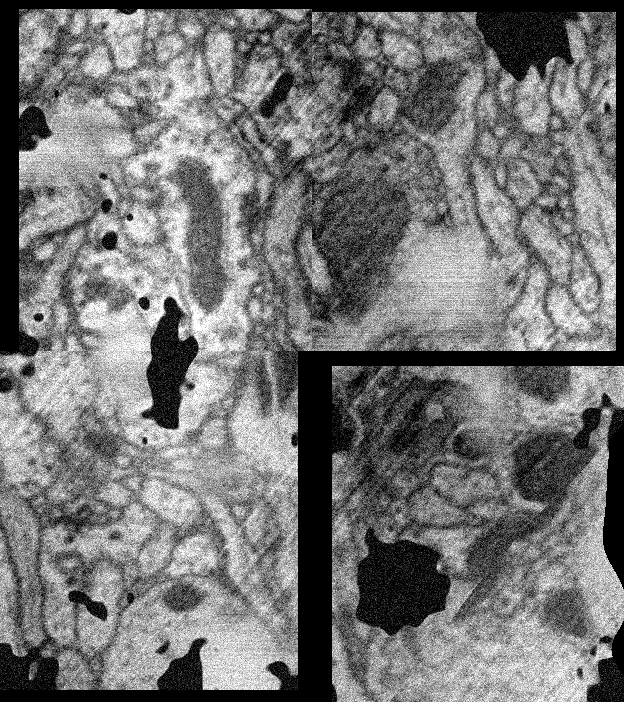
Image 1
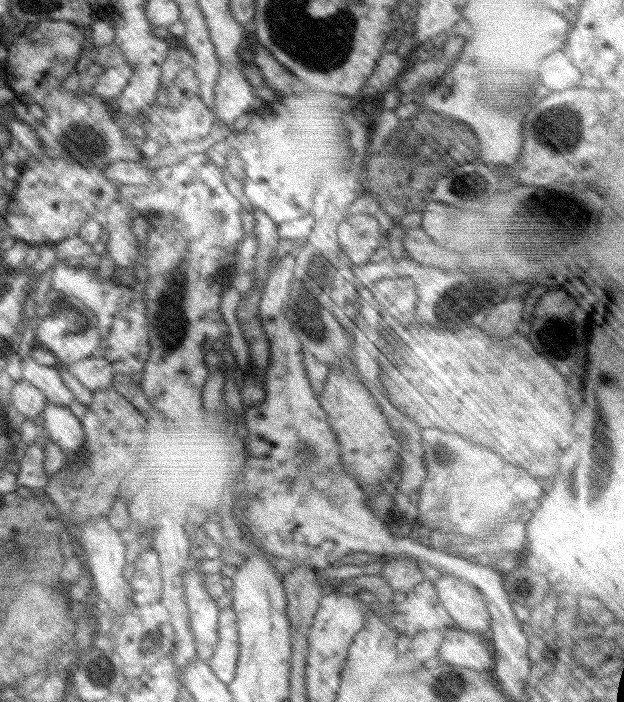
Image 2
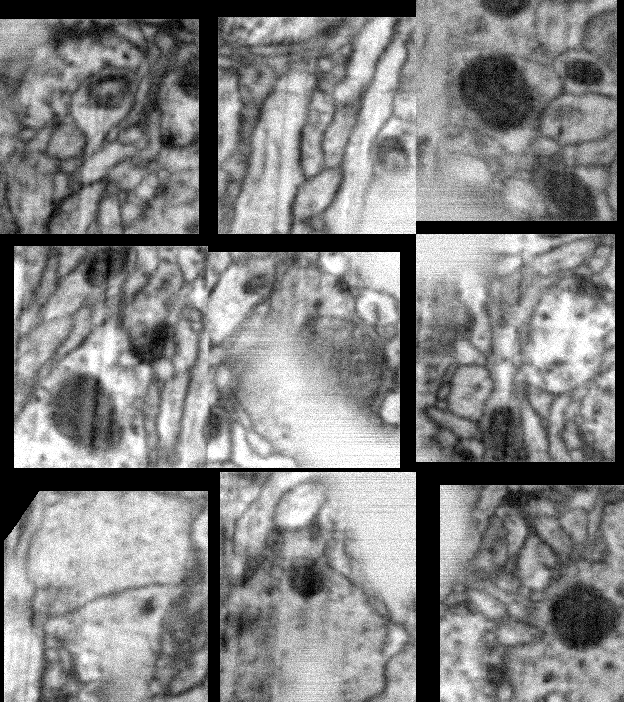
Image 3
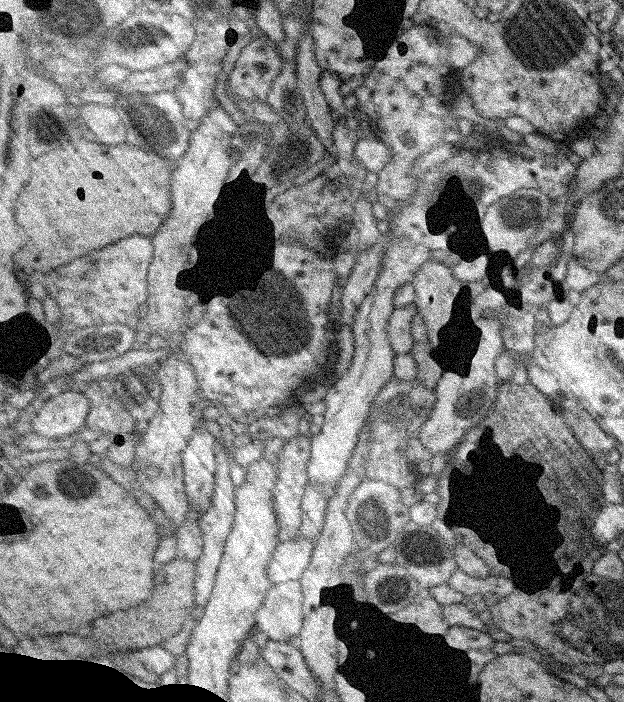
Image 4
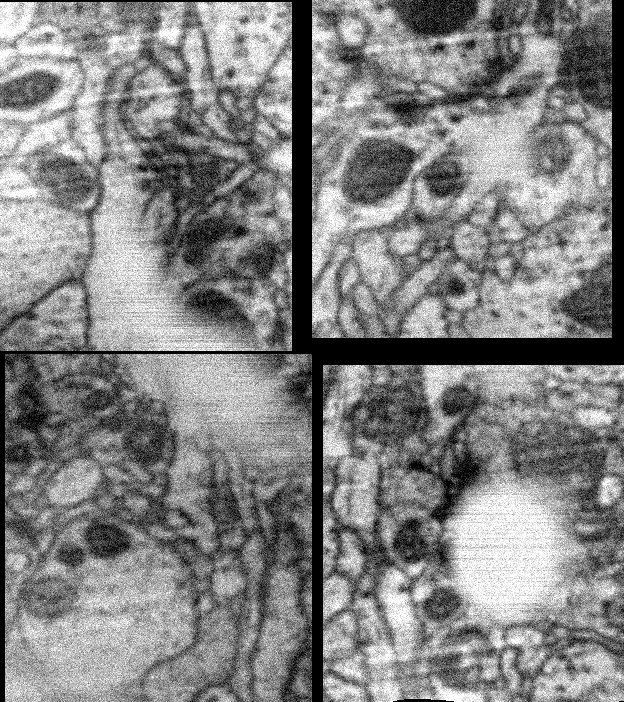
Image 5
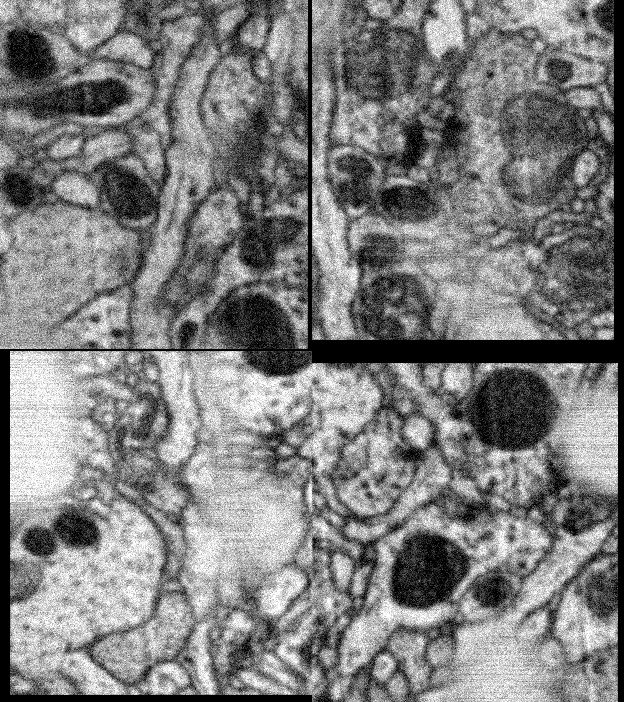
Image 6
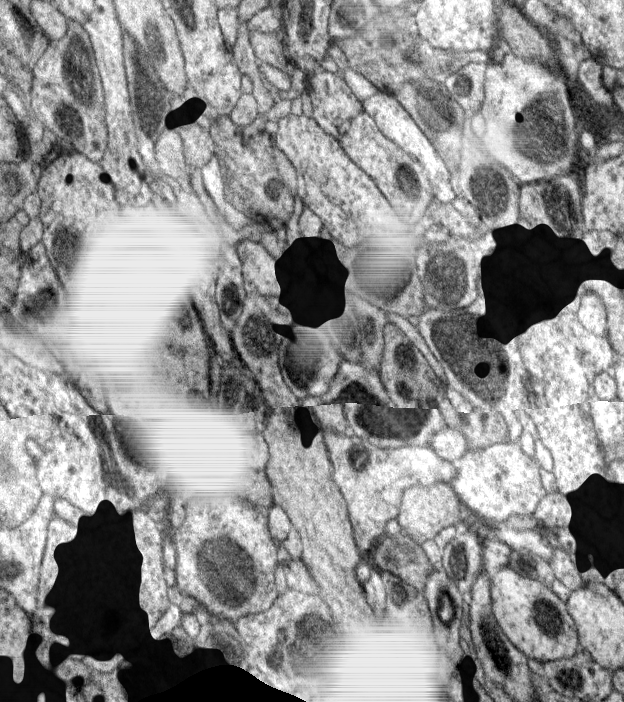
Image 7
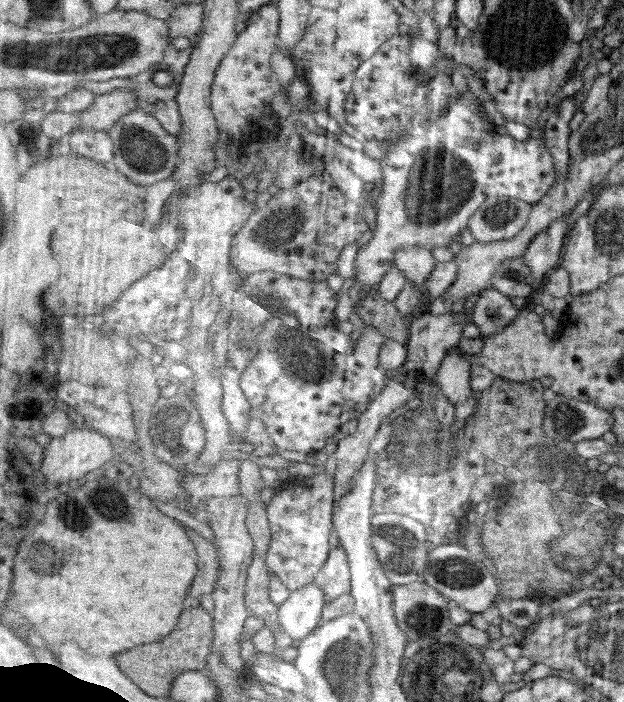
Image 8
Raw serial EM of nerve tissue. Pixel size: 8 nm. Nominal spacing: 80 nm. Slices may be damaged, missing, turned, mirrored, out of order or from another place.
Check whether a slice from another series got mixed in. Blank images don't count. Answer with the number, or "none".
7

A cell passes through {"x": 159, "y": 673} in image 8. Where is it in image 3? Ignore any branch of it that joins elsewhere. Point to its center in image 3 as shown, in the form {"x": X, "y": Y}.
{"x": 411, "y": 673}

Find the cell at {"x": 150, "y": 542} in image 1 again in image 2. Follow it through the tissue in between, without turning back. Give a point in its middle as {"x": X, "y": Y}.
{"x": 424, "y": 644}

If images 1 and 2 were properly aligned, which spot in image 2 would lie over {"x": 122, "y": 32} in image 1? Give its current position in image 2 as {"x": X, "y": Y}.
{"x": 138, "y": 61}

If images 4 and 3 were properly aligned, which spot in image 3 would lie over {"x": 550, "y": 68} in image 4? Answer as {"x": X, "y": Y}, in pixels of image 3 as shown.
{"x": 589, "y": 648}

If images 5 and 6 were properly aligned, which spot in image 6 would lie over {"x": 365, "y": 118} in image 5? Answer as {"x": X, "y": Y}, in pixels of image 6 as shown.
{"x": 425, "y": 521}

